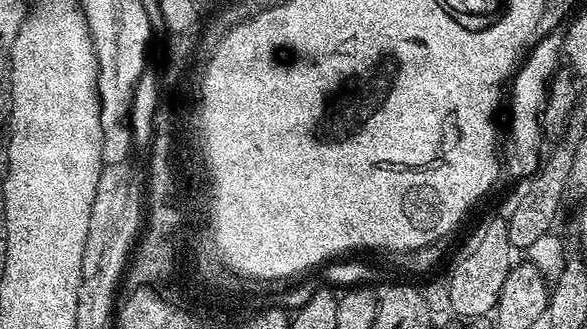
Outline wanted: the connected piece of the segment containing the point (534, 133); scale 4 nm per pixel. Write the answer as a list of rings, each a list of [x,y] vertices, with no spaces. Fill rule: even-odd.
[[[560,31],[552,32],[541,39],[538,45],[534,46],[521,67],[516,71],[511,82],[513,92],[511,94],[511,144],[513,154],[503,158],[503,166],[508,174],[519,180],[527,180],[540,168],[543,158],[543,148],[541,152],[541,140],[544,141],[544,133],[541,127],[541,112],[545,106],[548,96],[548,85],[552,80],[558,66],[560,65],[564,51],[564,35]]]

